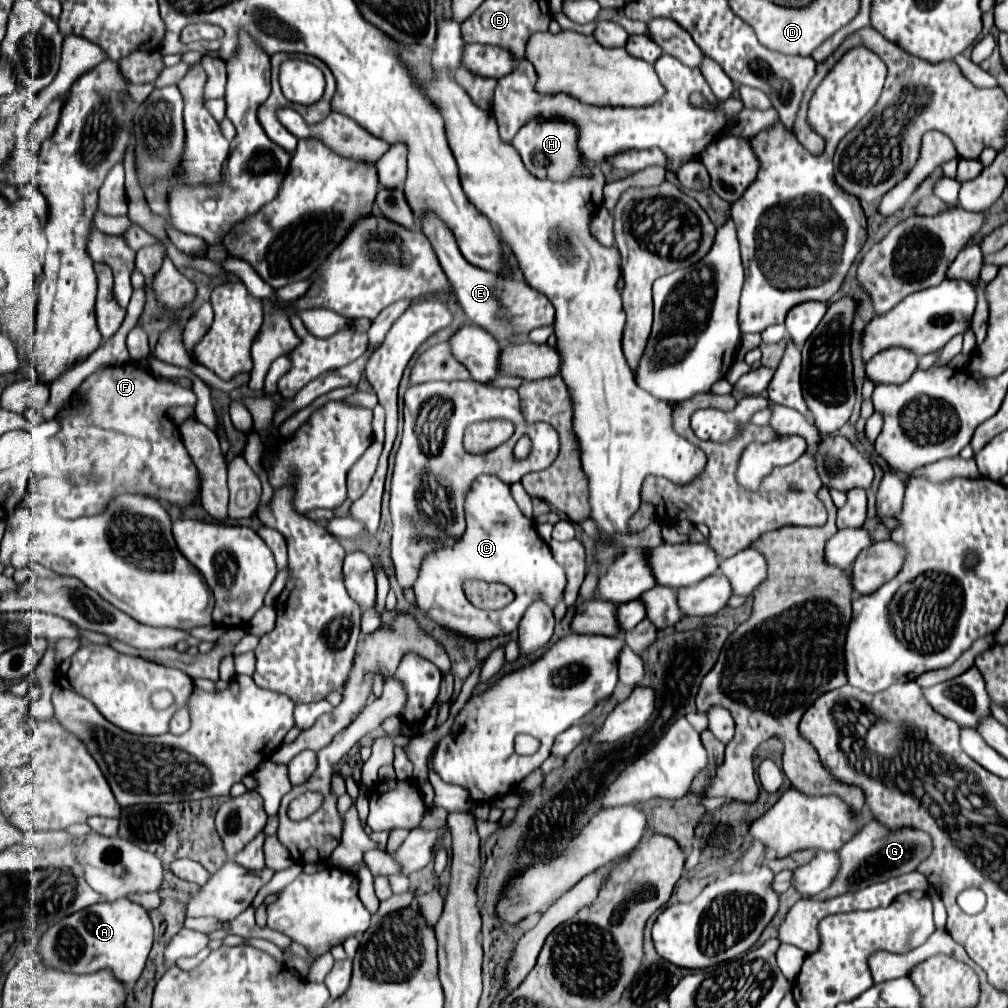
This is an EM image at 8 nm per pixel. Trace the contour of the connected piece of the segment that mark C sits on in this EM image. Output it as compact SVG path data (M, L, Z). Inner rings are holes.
M477 476L471 484L471 490L467 492L465 506L471 506L465 510L465 534L453 546L443 546L425 554L419 566L419 576L413 586L419 608L429 612L437 624L461 634L465 630L475 630L477 618L481 622L483 616L505 614L507 618L519 620L521 608L529 608L533 598L543 598L551 608L555 608L567 584L565 570L555 562L547 542L539 538L535 522L521 514L515 500L511 498L509 486L493 476ZM465 580L503 582L515 592L515 600L503 610L479 612L465 598Z

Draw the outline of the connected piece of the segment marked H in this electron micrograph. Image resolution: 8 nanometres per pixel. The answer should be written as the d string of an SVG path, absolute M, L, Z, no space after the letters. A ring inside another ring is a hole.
M531 120L517 132L517 136L513 138L513 146L521 154L523 164L529 170L529 174L537 178L563 182L565 178L569 178L571 174L575 174L579 168L585 166L585 162L581 160L577 152L577 128L561 120L549 120L549 122Z

